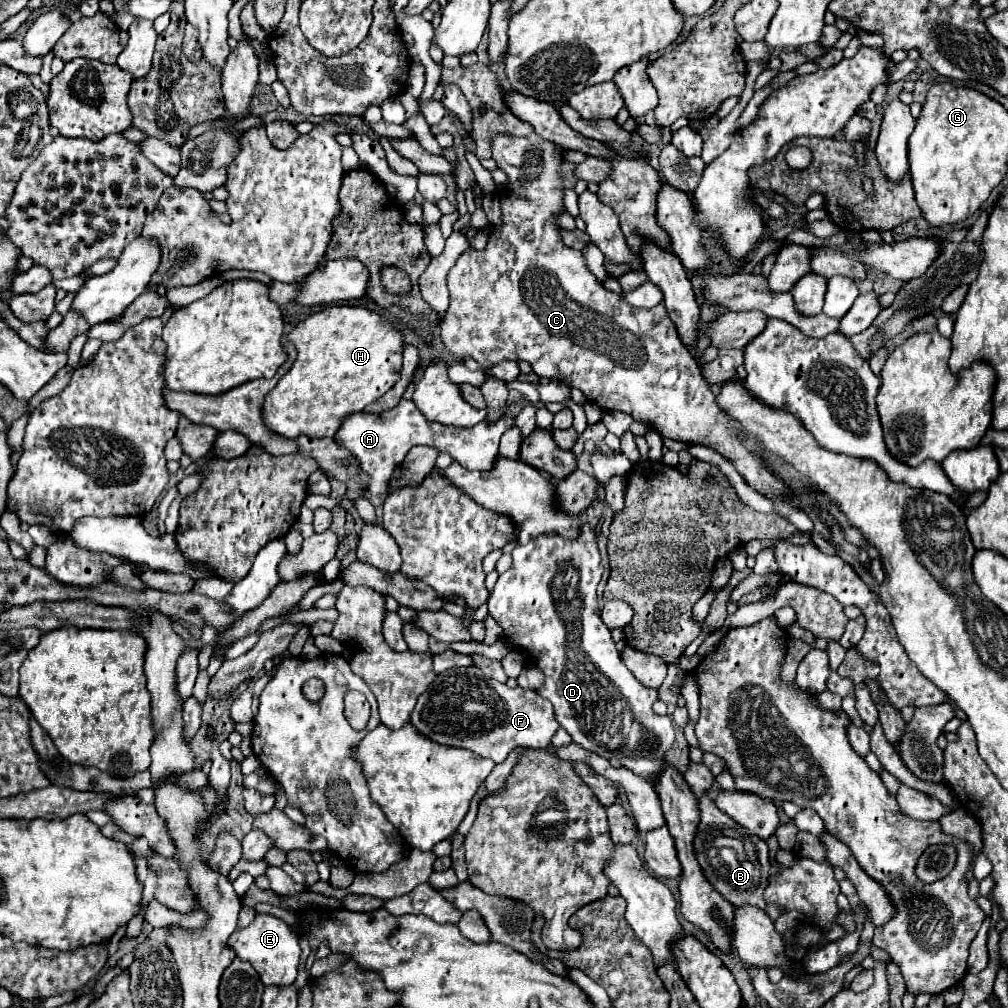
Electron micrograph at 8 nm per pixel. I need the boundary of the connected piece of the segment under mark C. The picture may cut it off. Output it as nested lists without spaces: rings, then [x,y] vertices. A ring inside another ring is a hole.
[[[532,132],[530,136],[524,136],[524,138],[514,138],[514,136],[506,136],[506,134],[498,134],[498,138],[492,138],[492,158],[494,162],[498,164],[498,168],[508,176],[508,188],[506,188],[506,194],[504,198],[500,198],[500,208],[502,208],[502,224],[500,226],[494,226],[496,230],[490,232],[490,238],[488,238],[488,246],[484,250],[474,250],[474,248],[468,248],[460,258],[458,262],[454,264],[454,268],[448,272],[448,290],[450,290],[450,306],[448,306],[448,312],[444,316],[444,320],[440,322],[440,334],[442,334],[442,342],[446,344],[446,348],[456,354],[460,360],[470,356],[474,358],[480,366],[484,368],[490,368],[490,366],[496,366],[498,362],[504,362],[504,360],[526,360],[532,364],[534,372],[540,376],[540,378],[548,378],[548,380],[558,380],[558,382],[564,382],[572,388],[578,388],[584,392],[584,396],[598,404],[602,410],[616,410],[616,412],[624,412],[624,414],[630,414],[634,420],[640,420],[640,422],[646,422],[650,424],[656,432],[660,432],[662,438],[670,438],[670,440],[678,440],[678,442],[686,442],[686,444],[702,444],[702,446],[708,446],[712,450],[716,450],[718,454],[722,454],[726,460],[730,460],[734,464],[734,468],[738,470],[738,474],[760,494],[764,494],[768,500],[786,500],[790,502],[792,506],[796,508],[802,508],[800,500],[794,496],[794,492],[790,490],[790,486],[786,486],[786,482],[782,478],[778,478],[774,474],[774,470],[762,460],[762,454],[764,454],[764,448],[756,448],[756,450],[748,450],[740,440],[738,440],[738,432],[742,430],[742,426],[730,418],[716,402],[716,396],[714,392],[710,390],[706,378],[702,376],[702,368],[698,368],[698,360],[694,360],[692,352],[688,352],[688,348],[682,344],[678,332],[676,332],[676,326],[674,322],[666,316],[666,306],[660,304],[660,306],[654,306],[650,310],[634,310],[628,302],[622,302],[622,296],[606,290],[598,280],[596,276],[586,268],[586,260],[580,252],[576,250],[570,250],[564,246],[558,230],[560,230],[560,224],[558,224],[558,216],[562,212],[566,212],[564,208],[564,184],[562,184],[562,174],[560,174],[560,164],[562,164],[562,158],[558,158],[558,154],[562,154],[562,148],[556,146],[554,142],[550,144],[548,140],[544,140],[542,136],[538,136],[536,132]]]

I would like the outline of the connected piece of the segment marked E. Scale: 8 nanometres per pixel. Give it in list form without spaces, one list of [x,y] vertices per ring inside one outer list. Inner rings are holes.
[[[256,914],[252,924],[232,932],[232,936],[228,938],[228,946],[240,960],[252,964],[252,968],[260,974],[264,986],[288,986],[296,980],[300,960],[298,934],[294,934],[294,930],[280,918],[274,918],[272,914]]]

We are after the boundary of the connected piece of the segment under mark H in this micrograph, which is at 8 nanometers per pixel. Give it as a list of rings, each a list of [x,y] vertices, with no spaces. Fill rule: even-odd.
[[[332,306],[316,312],[302,320],[288,338],[298,348],[298,358],[290,372],[282,376],[282,380],[266,394],[264,402],[266,424],[270,430],[286,438],[296,438],[300,434],[310,438],[334,436],[346,416],[362,412],[368,404],[376,402],[400,380],[404,352],[402,332],[396,330],[384,316],[370,312],[364,306]]]

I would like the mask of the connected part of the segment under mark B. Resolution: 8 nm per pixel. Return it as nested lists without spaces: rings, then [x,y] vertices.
[[[708,796],[700,800],[700,826],[694,838],[694,850],[696,858],[710,880],[710,884],[734,906],[756,906],[764,908],[764,890],[768,882],[768,846],[764,840],[752,834],[740,824],[736,824],[728,814],[724,814]]]

